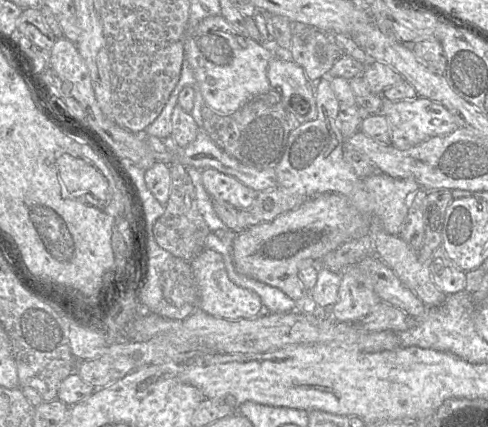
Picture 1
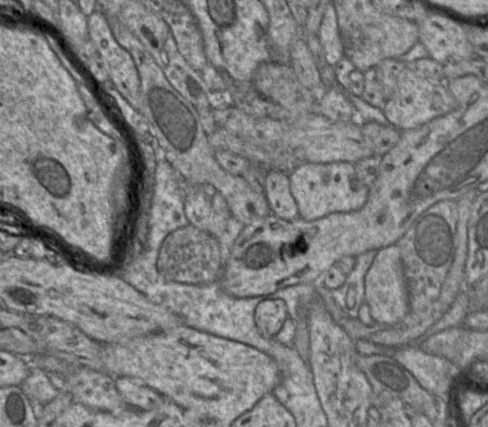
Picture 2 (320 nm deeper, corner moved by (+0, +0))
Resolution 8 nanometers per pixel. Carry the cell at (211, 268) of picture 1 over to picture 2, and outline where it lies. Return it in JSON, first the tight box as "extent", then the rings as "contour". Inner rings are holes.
{"extent":[254,299,287,338],"contour":[[[265,299],[256,306],[254,312],[255,324],[266,338],[273,338],[287,317],[287,306],[282,299]]]}

